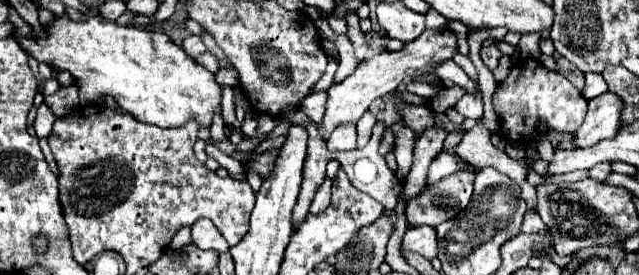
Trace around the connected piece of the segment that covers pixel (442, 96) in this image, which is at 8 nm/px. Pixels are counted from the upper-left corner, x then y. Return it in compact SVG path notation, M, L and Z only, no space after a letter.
M457 85L451 88L445 87L431 100L432 112L445 113L448 109L453 108L465 93L465 89Z

